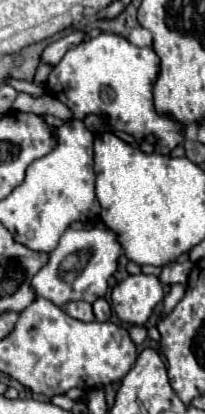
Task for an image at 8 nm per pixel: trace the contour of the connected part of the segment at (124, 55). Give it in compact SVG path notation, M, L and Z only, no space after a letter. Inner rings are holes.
M99 34L97 38L85 40L79 46L71 48L61 62L53 68L53 72L47 78L47 88L55 98L59 98L63 104L67 104L73 112L73 118L83 120L85 114L107 114L109 122L115 130L133 134L135 138L143 138L145 134L155 134L159 140L159 152L169 154L177 144L185 140L185 128L181 122L173 120L169 114L157 114L153 106L153 84L159 74L161 60L153 48L139 48L133 46L127 38L117 36L117 34Z

